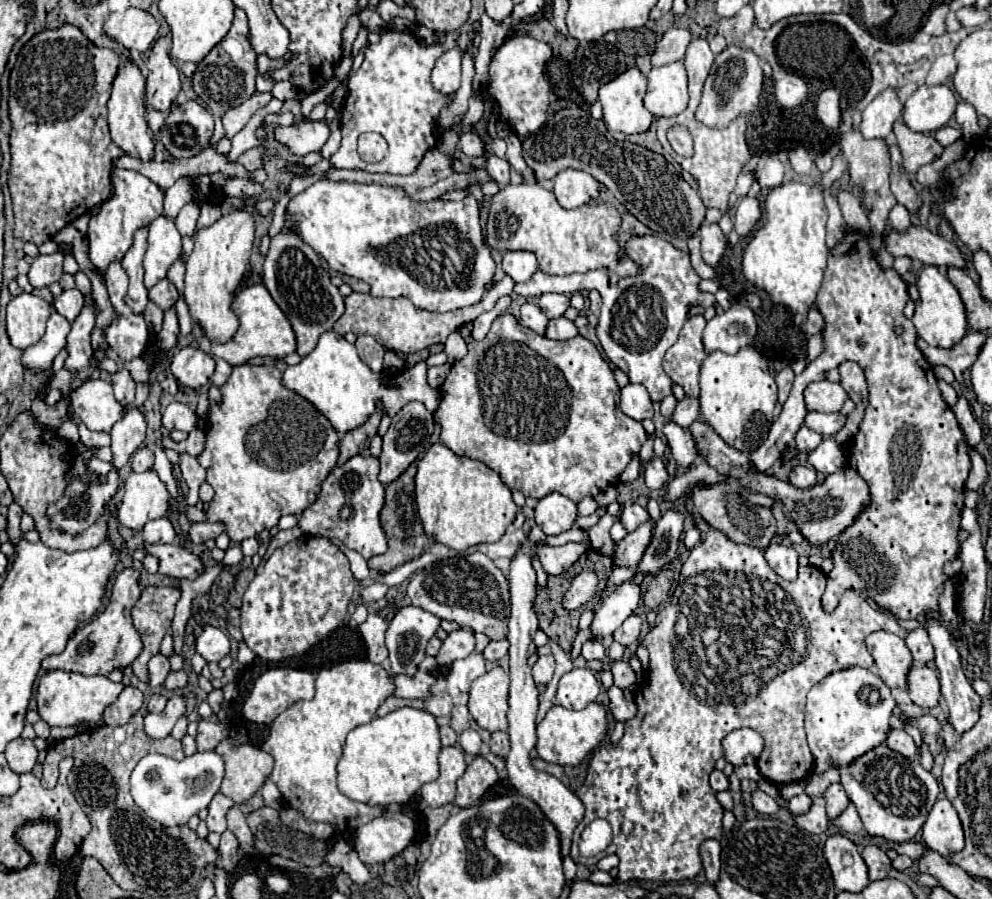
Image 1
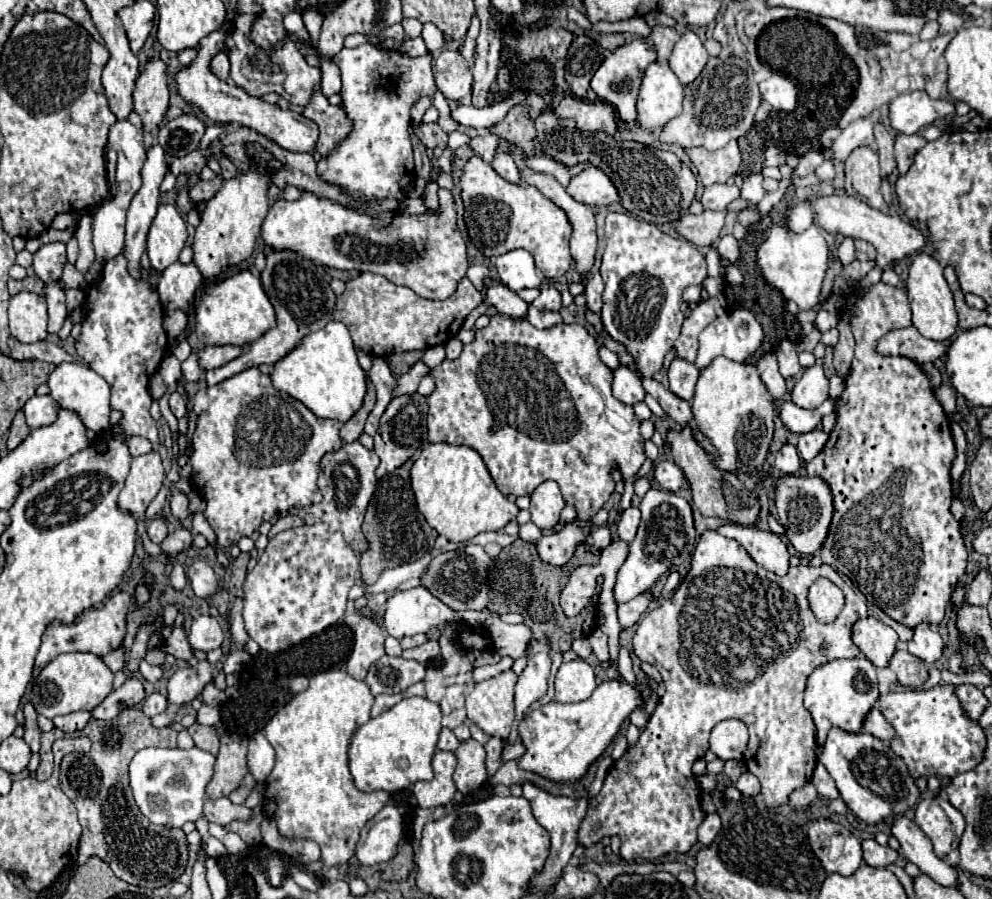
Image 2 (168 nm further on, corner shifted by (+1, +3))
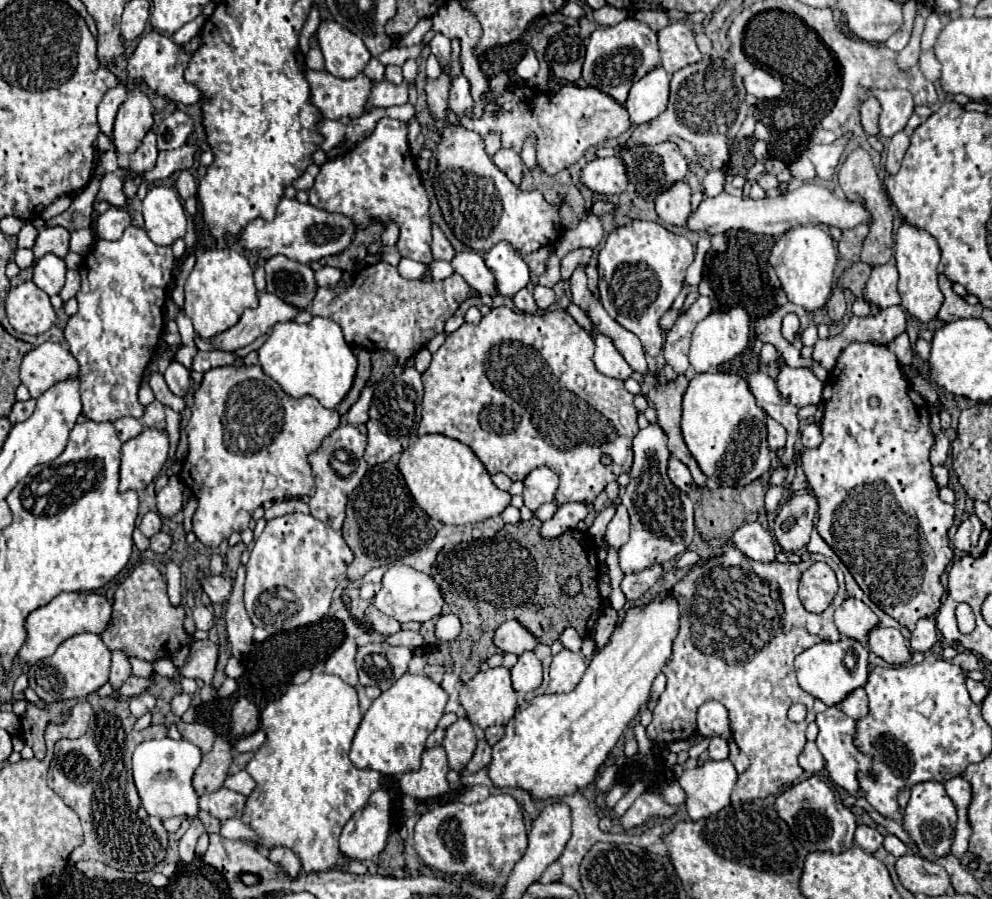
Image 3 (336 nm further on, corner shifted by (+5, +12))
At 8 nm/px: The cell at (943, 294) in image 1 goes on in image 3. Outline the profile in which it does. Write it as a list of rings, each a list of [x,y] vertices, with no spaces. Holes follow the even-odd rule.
[[[903,222],[895,234],[893,256],[899,270],[899,294],[903,308],[909,312],[909,316],[919,318],[921,322],[937,318],[937,312],[943,304],[943,294],[937,286],[937,264],[939,264],[937,240],[933,240],[933,236],[929,236],[929,232],[925,232],[923,228]]]

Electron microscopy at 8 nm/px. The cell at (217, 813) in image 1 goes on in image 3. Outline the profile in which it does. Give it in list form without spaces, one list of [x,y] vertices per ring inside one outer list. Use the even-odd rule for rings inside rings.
[[[221,788],[217,792],[211,792],[199,798],[199,808],[219,820],[239,818],[243,812],[243,806],[245,806],[245,796],[227,788]]]

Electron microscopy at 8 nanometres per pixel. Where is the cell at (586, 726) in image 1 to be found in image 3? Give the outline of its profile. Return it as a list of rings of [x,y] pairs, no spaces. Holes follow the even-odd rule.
[[[667,594],[665,598],[653,600],[653,602],[645,604],[645,606],[631,606],[631,608],[625,612],[623,620],[617,624],[617,628],[613,630],[607,646],[603,646],[603,648],[593,656],[593,660],[591,660],[589,666],[587,666],[585,676],[581,678],[581,682],[575,686],[573,692],[569,692],[569,694],[543,694],[543,696],[535,696],[531,702],[527,702],[525,706],[521,706],[521,708],[515,712],[515,716],[505,724],[505,736],[493,746],[493,758],[491,758],[489,766],[487,766],[487,774],[489,774],[491,782],[493,782],[493,786],[497,786],[497,788],[521,788],[521,790],[529,792],[533,800],[547,800],[547,798],[571,796],[571,794],[577,792],[579,788],[589,786],[589,784],[595,780],[595,776],[597,776],[599,768],[603,766],[603,762],[607,760],[609,752],[615,748],[615,744],[617,744],[619,736],[623,734],[623,730],[627,728],[627,724],[639,714],[639,708],[649,702],[651,684],[653,684],[655,676],[661,674],[663,666],[669,662],[669,656],[671,656],[671,652],[673,652],[671,646],[673,646],[673,640],[675,640],[677,632],[679,632],[679,604],[677,604],[677,598],[675,598],[673,594]]]

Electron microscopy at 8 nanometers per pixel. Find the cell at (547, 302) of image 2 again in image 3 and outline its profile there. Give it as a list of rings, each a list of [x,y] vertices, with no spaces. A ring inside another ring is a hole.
[[[535,286],[533,298],[535,298],[535,304],[537,304],[539,310],[547,310],[555,302],[553,290],[551,288],[545,288],[545,286]]]

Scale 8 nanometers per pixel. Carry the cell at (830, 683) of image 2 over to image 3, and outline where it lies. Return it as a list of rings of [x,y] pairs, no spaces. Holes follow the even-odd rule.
[[[841,636],[837,642],[819,642],[795,658],[795,672],[799,686],[815,698],[821,698],[827,706],[837,706],[851,690],[865,684],[869,674],[869,648],[859,640]]]

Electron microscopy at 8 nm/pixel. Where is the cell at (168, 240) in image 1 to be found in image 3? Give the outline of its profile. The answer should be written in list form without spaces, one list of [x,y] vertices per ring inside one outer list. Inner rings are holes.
[[[157,184],[157,186],[151,186],[145,200],[143,200],[143,220],[145,220],[145,230],[147,230],[147,236],[155,242],[155,244],[161,244],[161,246],[171,246],[177,238],[183,238],[185,236],[185,224],[187,224],[187,218],[185,218],[185,208],[181,204],[181,198],[175,190],[163,186],[163,184]]]

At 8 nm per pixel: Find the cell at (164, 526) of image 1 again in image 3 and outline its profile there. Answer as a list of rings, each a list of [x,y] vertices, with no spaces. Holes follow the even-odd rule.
[[[147,512],[147,514],[143,516],[141,524],[139,524],[139,530],[141,530],[147,538],[151,538],[153,534],[157,534],[157,532],[161,530],[161,518],[159,518],[159,514],[157,514],[157,512]]]

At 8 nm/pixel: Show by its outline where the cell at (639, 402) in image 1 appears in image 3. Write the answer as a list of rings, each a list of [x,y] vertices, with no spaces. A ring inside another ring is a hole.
[[[593,328],[595,334],[595,354],[593,354],[593,362],[597,366],[597,370],[605,376],[611,378],[619,378],[625,380],[631,376],[631,366],[625,362],[625,358],[621,356],[621,352],[615,348],[613,338],[601,334],[597,328]]]

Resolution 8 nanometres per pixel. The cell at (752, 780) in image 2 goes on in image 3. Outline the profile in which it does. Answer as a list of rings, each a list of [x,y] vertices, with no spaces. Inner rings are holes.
[[[729,740],[729,760],[733,762],[733,766],[737,768],[737,772],[743,772],[749,766],[749,758],[737,748],[735,740]]]

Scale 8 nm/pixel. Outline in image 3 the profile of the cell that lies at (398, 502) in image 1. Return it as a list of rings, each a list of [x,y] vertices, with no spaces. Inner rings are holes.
[[[393,460],[369,468],[361,484],[351,492],[345,514],[343,540],[355,556],[347,568],[347,580],[361,580],[371,568],[393,564],[425,548],[437,534],[435,522],[417,506]]]

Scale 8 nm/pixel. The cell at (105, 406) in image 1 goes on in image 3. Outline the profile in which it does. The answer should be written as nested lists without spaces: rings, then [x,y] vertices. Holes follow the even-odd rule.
[[[45,342],[23,356],[21,382],[31,398],[39,398],[55,382],[69,376],[79,376],[79,364],[63,344]]]

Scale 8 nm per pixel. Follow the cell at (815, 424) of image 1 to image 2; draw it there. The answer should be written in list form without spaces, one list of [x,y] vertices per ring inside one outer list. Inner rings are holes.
[[[827,399],[817,409],[801,409],[795,403],[785,401],[781,405],[779,417],[781,417],[785,429],[789,429],[793,433],[807,433],[807,431],[817,429],[819,423],[821,423],[821,419],[825,415],[829,415],[829,413],[835,413],[835,411],[837,411],[837,399]]]

